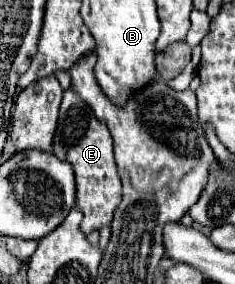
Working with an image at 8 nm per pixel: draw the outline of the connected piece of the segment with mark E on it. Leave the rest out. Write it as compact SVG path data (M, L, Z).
M74 89L64 91L52 151L62 161L68 161L76 173L76 207L84 213L80 229L84 233L90 233L94 229L100 229L102 225L110 225L114 209L120 203L122 195L120 177L112 153L112 137L106 125L96 119L92 109L80 99L80 95L76 95Z

